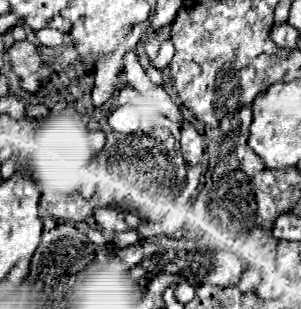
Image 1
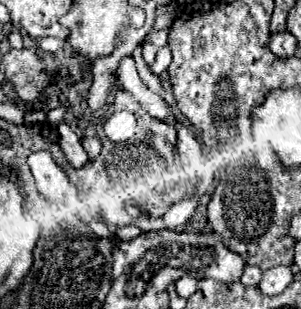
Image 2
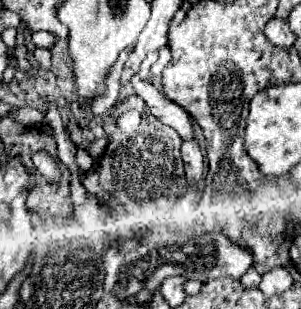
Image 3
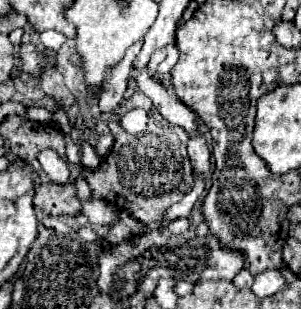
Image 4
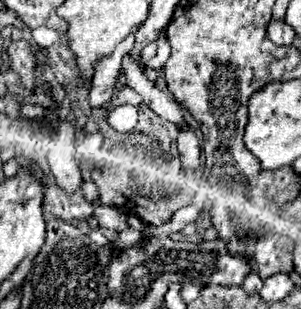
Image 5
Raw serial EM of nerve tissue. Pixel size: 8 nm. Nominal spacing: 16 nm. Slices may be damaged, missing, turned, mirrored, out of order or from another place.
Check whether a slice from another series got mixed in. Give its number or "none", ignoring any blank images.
none

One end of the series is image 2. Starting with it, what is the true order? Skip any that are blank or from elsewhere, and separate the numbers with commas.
2, 1, 5, 4, 3

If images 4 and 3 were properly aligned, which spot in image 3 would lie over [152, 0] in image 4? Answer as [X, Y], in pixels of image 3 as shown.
[145, 1]

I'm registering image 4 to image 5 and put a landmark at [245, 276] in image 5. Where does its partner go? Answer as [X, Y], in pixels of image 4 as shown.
[236, 272]

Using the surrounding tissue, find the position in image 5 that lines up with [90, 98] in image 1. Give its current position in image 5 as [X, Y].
[87, 97]

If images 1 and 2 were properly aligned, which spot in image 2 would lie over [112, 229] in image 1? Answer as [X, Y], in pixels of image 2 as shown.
[115, 221]

